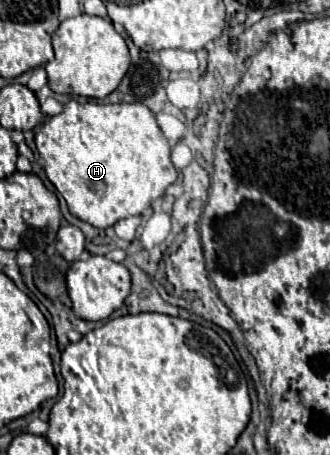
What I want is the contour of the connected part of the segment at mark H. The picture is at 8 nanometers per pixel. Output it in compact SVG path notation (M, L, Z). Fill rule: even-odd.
M70 100L60 114L48 118L36 132L36 148L48 180L64 196L70 214L96 228L110 228L122 218L144 214L178 178L170 162L170 144L158 128L154 114L142 102L96 104Z

